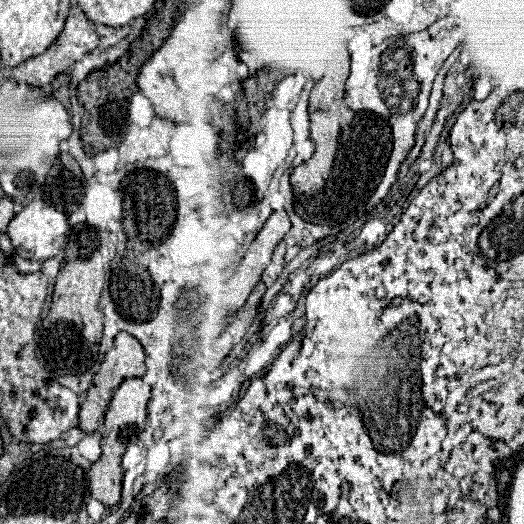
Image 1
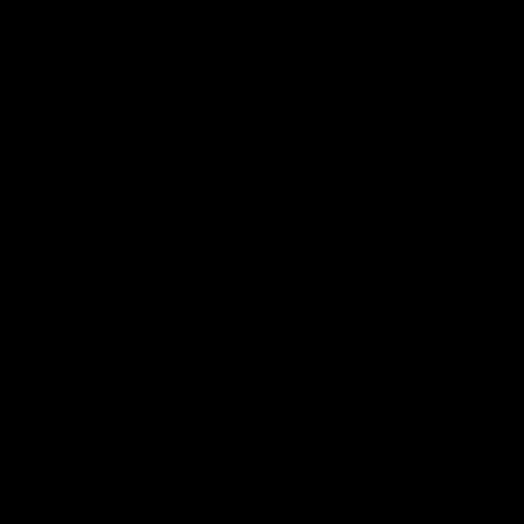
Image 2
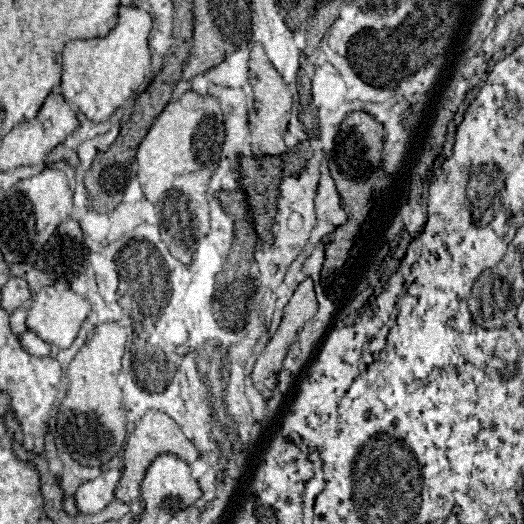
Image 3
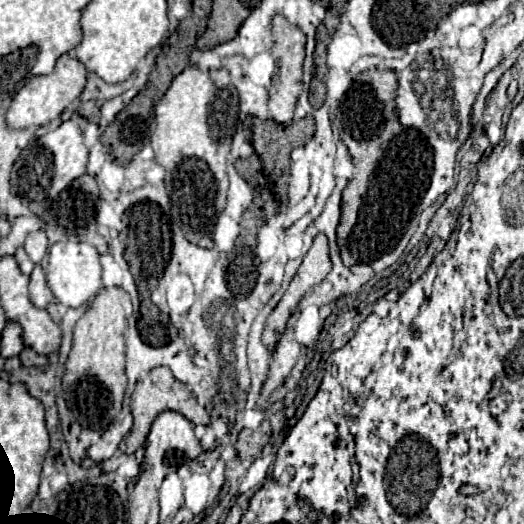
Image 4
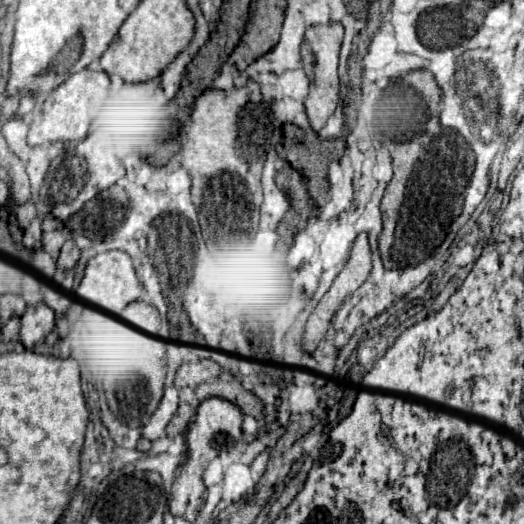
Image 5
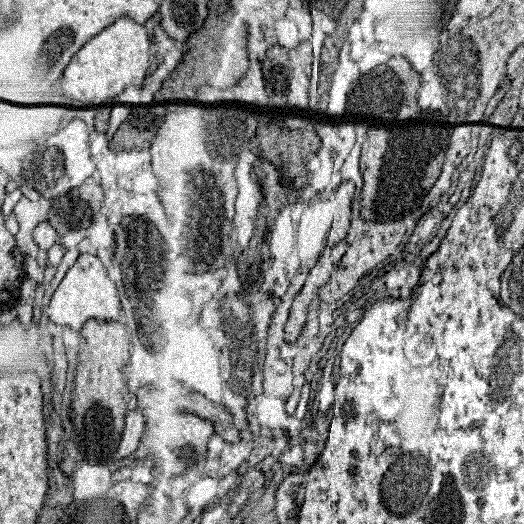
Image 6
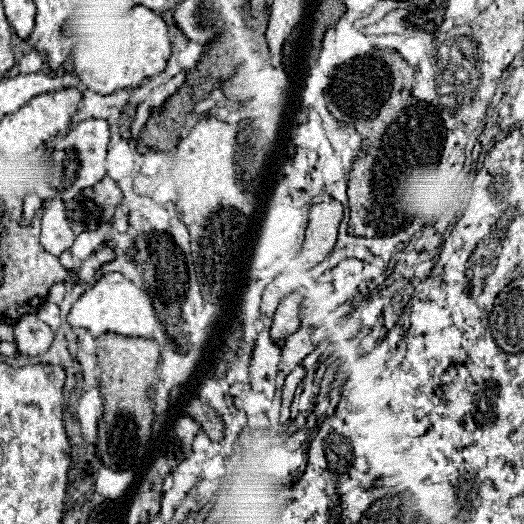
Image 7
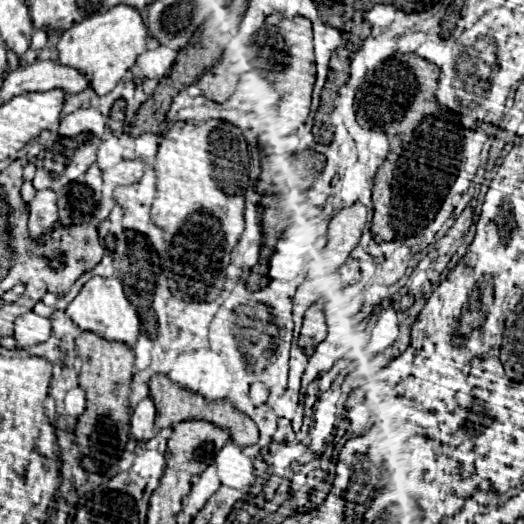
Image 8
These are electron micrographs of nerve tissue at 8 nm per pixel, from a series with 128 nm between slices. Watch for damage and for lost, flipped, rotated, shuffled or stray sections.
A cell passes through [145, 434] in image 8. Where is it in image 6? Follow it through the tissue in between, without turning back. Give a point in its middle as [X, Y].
[132, 435]

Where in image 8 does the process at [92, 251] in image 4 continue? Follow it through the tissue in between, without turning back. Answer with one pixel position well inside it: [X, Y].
[102, 308]

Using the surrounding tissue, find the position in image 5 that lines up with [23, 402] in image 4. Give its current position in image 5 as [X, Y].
[62, 390]

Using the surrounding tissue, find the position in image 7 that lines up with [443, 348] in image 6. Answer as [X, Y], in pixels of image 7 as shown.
[429, 368]

